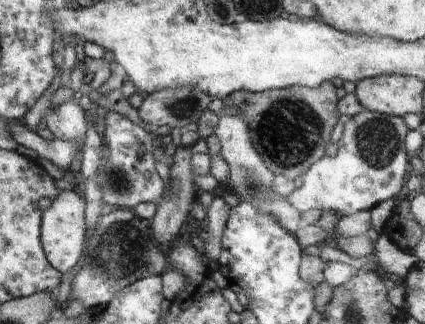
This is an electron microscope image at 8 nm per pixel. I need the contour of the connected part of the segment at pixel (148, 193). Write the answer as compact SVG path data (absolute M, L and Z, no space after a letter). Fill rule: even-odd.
M108 110L101 138L104 144L94 176L102 186L102 200L106 204L114 209L134 210L142 202L158 202L164 198L164 186L152 158L152 138L144 128L132 124L126 116Z

